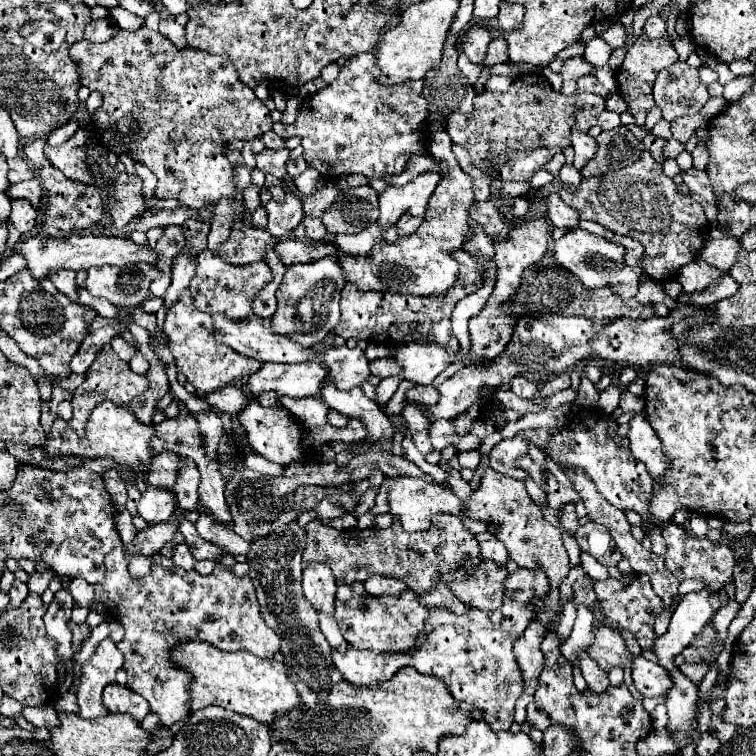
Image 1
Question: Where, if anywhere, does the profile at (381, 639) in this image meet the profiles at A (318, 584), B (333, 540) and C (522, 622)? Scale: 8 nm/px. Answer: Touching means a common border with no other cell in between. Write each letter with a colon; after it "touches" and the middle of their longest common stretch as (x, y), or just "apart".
A: touches (335, 598)
B: touches (350, 583)
C: touches (397, 651)

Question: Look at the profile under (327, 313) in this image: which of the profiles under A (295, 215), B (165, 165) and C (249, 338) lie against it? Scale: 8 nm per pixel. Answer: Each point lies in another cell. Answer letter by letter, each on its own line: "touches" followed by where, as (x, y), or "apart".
A: apart
B: apart
C: touches (289, 337)

